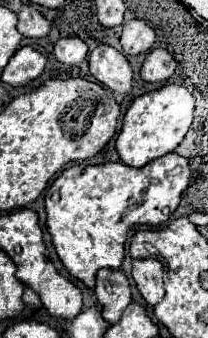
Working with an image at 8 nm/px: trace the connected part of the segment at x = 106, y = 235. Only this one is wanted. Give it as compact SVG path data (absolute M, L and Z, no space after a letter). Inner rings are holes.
M171 152L163 158L149 162L147 166L135 170L131 166L123 166L121 162L107 162L97 166L85 164L71 164L67 170L59 174L59 178L51 184L45 196L45 210L47 210L47 232L51 234L51 242L57 250L59 260L67 268L67 272L79 278L87 288L95 288L95 274L101 268L119 270L123 256L125 256L125 240L131 226L147 224L159 226L169 220L181 200L181 192L189 184L189 164L183 156ZM173 168L181 168L179 174L169 174Z

